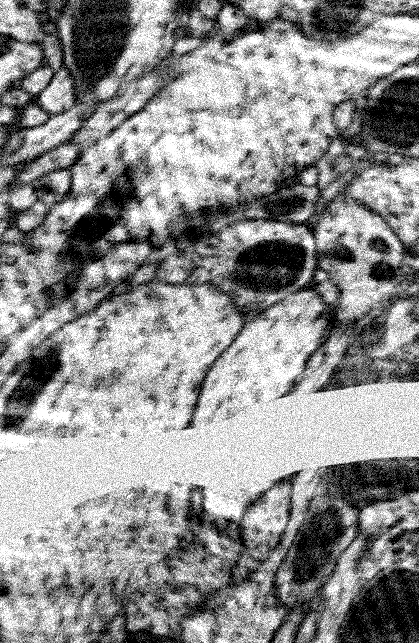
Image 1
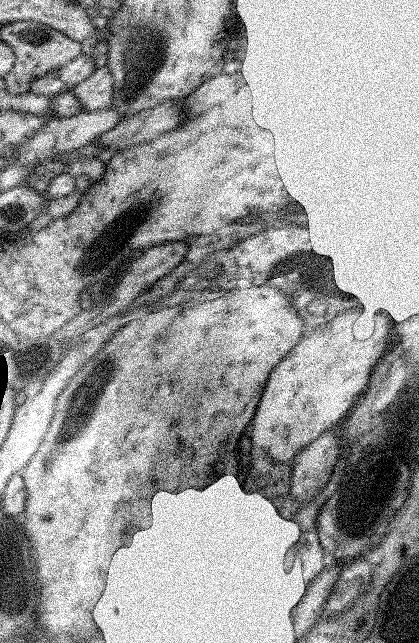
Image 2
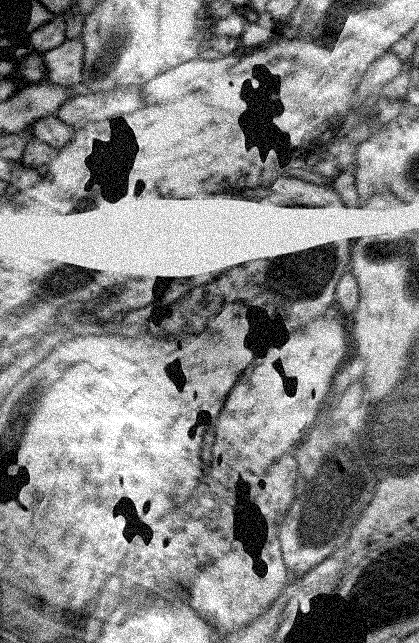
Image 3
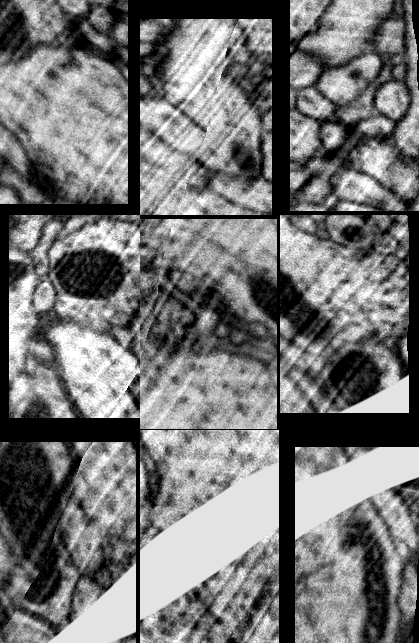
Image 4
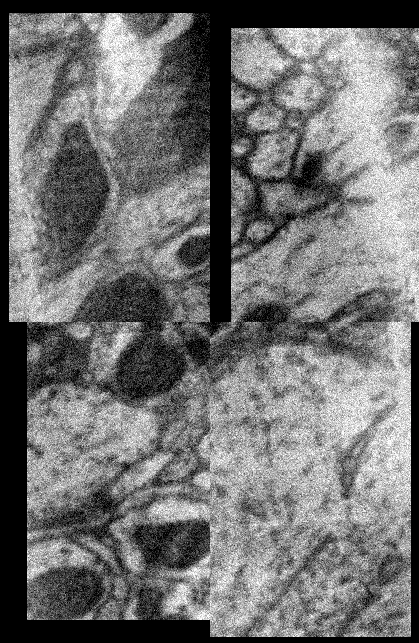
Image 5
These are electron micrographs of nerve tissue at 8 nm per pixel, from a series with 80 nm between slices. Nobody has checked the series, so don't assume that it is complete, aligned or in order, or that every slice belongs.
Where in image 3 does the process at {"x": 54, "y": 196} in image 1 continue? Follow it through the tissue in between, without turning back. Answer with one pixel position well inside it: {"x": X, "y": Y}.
{"x": 49, "y": 129}

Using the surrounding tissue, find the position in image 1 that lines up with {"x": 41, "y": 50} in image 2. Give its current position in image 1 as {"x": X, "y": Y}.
{"x": 0, "y": 62}

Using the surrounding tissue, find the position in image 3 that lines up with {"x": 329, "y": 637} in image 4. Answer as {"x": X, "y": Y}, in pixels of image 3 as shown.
{"x": 56, "y": 545}

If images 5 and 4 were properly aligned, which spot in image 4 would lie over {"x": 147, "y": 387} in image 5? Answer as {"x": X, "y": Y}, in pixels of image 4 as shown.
{"x": 0, "y": 49}

